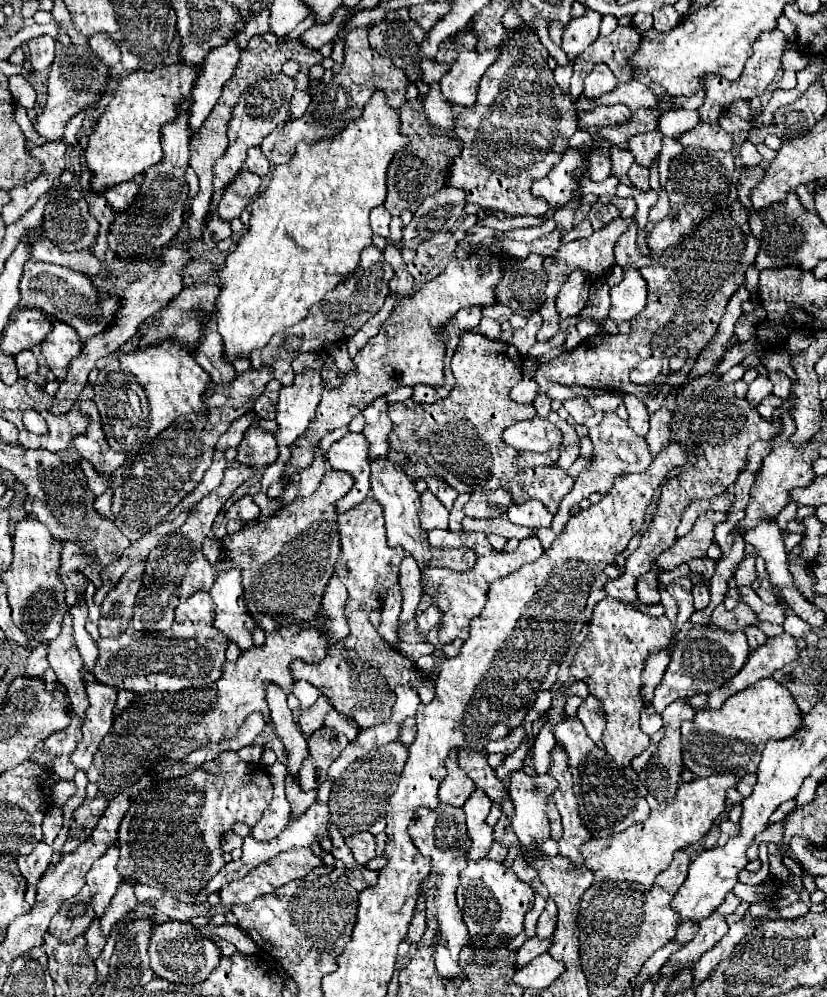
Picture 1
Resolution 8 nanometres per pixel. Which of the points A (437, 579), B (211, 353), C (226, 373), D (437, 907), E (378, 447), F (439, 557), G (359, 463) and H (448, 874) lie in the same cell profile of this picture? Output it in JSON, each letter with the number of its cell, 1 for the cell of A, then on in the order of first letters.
{"A":1,"B":2,"C":2,"D":3,"E":4,"F":5,"G":6,"H":3}

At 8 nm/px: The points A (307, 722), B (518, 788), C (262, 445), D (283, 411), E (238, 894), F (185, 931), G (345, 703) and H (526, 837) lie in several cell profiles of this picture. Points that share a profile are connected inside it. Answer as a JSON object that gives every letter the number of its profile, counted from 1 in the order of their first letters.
{"A":1,"B":2,"C":3,"D":4,"E":5,"F":6,"G":7,"H":2}

